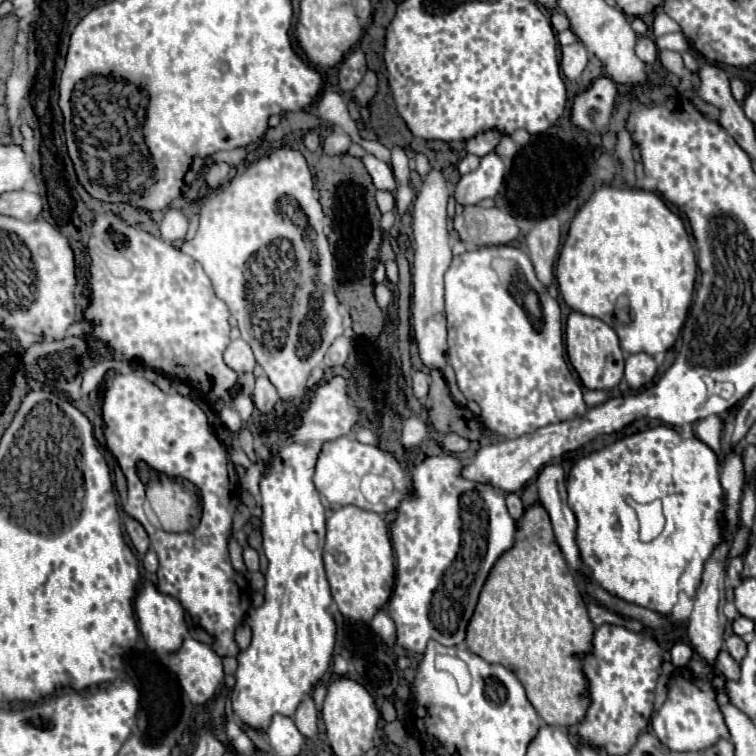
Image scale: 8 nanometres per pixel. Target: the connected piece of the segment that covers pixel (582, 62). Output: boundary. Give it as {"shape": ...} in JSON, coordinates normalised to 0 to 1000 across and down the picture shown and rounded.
{"shape":[[[757,57],[757,60],[749,60],[743,62],[743,94],[749,99],[749,104],[759,107],[770,99],[770,94],[775,91],[778,86],[778,67],[770,57]]]}

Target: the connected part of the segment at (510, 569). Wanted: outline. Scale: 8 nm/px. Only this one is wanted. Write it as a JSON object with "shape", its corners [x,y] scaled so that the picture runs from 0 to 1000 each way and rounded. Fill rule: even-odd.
{"shape":[[[714,665],[696,673],[690,687],[683,692],[683,718],[672,734],[661,737],[661,745],[651,753],[640,782],[635,784],[635,798],[630,800],[630,813],[619,827],[616,853],[622,861],[635,866],[646,877],[661,877],[683,896],[696,911],[696,919],[712,946],[725,959],[759,962],[770,956],[775,938],[780,933],[778,922],[778,896],[770,885],[772,866],[783,864],[783,843],[788,829],[780,821],[778,803],[770,792],[759,758],[751,753],[746,734],[733,713],[728,684]]]}

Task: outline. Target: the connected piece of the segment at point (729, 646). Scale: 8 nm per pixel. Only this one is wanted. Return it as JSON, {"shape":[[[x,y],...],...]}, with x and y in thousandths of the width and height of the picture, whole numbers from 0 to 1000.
{"shape":[[[966,840],[966,843],[960,845],[960,851],[958,851],[958,858],[968,866],[968,872],[971,872],[974,877],[979,877],[981,869],[987,866],[987,848],[984,848],[981,843]]]}

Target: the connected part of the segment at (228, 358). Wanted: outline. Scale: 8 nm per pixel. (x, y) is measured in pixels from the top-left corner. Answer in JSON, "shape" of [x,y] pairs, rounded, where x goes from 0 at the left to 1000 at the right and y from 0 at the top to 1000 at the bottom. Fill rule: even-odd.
{"shape":[[[312,448],[302,456],[302,462],[296,467],[296,478],[299,478],[302,485],[307,485],[315,493],[328,493],[339,483],[333,459],[323,448]]]}

